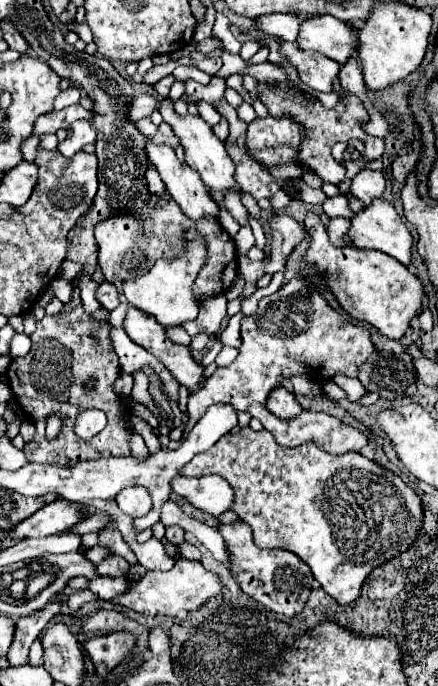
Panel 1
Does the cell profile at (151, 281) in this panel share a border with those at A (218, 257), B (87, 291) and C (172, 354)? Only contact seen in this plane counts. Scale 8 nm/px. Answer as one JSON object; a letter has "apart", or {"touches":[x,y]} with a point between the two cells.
{"A":{"touches":[203,266]},"B":"apart","C":{"touches":[148,314]}}

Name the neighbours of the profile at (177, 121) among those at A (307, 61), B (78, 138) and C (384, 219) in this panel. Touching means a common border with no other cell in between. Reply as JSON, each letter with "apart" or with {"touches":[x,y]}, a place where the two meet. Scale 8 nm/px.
{"A":"apart","B":"apart","C":"apart"}

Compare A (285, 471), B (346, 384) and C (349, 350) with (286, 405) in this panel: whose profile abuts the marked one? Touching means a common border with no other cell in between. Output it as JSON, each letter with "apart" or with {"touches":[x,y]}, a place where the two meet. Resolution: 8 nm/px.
{"A":"apart","B":"apart","C":{"touches":[270,392]}}

